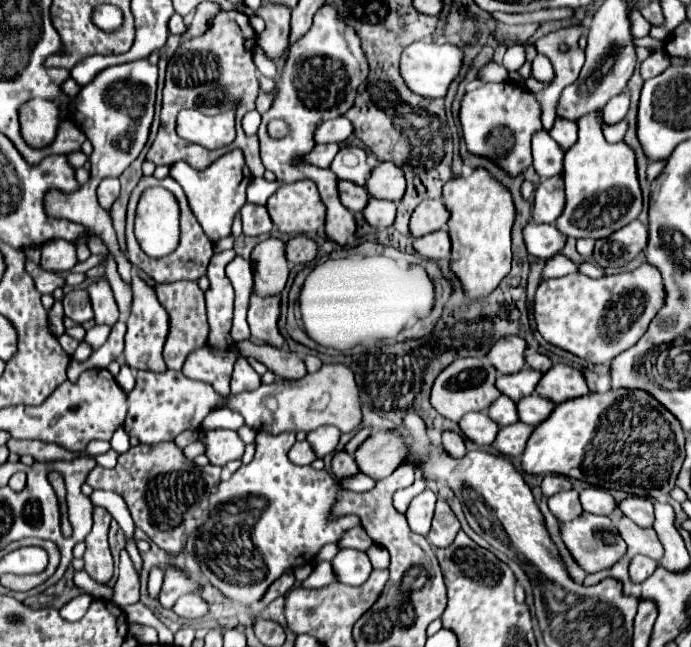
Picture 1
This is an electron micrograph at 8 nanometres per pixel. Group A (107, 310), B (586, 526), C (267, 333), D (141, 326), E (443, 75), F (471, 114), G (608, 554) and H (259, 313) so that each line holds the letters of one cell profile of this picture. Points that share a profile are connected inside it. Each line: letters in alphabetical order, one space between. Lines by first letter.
A
B G
C H
D
E
F

